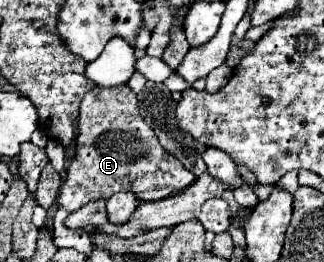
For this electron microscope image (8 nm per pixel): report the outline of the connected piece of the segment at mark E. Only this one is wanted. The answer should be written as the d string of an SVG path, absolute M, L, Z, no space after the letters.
M127 84L119 88L95 86L91 92L87 92L81 102L77 126L79 126L79 136L75 146L75 158L67 168L67 176L57 194L57 206L65 208L67 212L75 212L93 200L101 200L101 198L107 200L111 198L111 194L117 192L133 192L141 202L163 200L167 196L185 190L195 182L195 174L189 172L177 158L167 154L165 148L159 144L155 132L145 124L145 120L139 114L137 94Z

